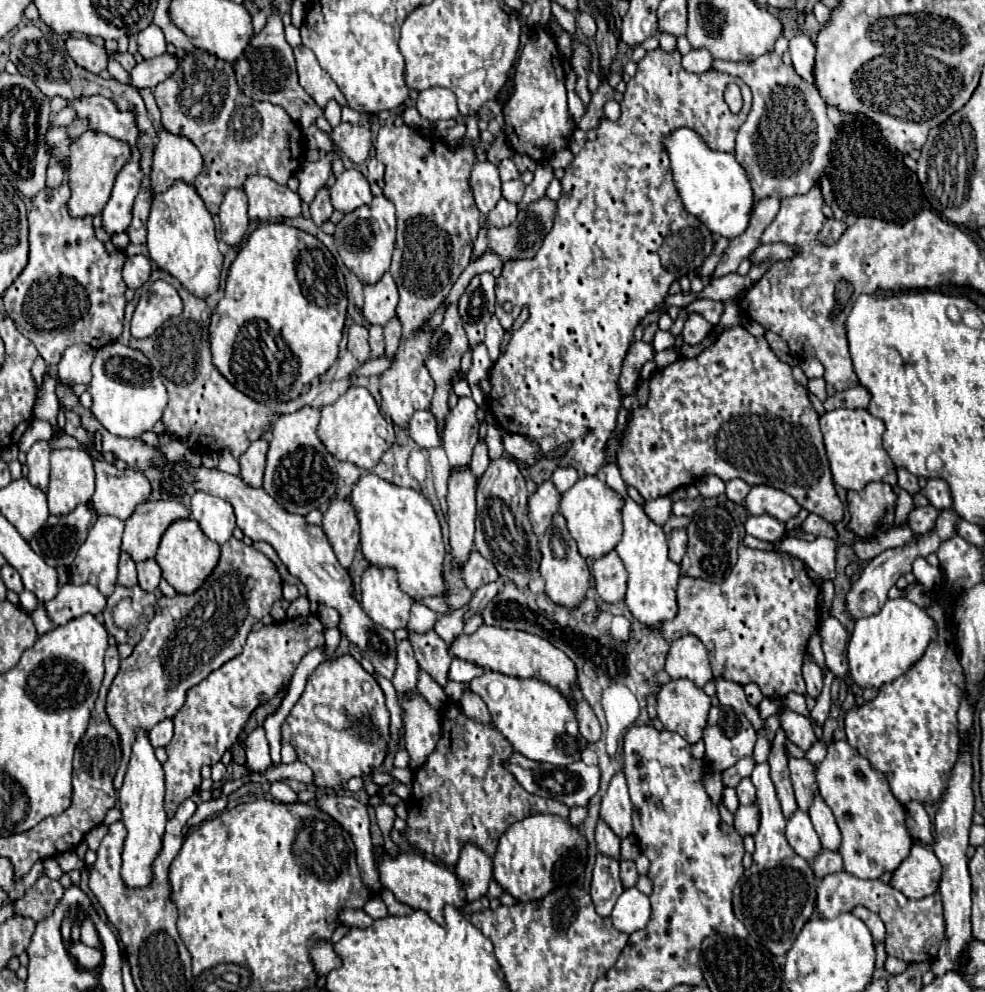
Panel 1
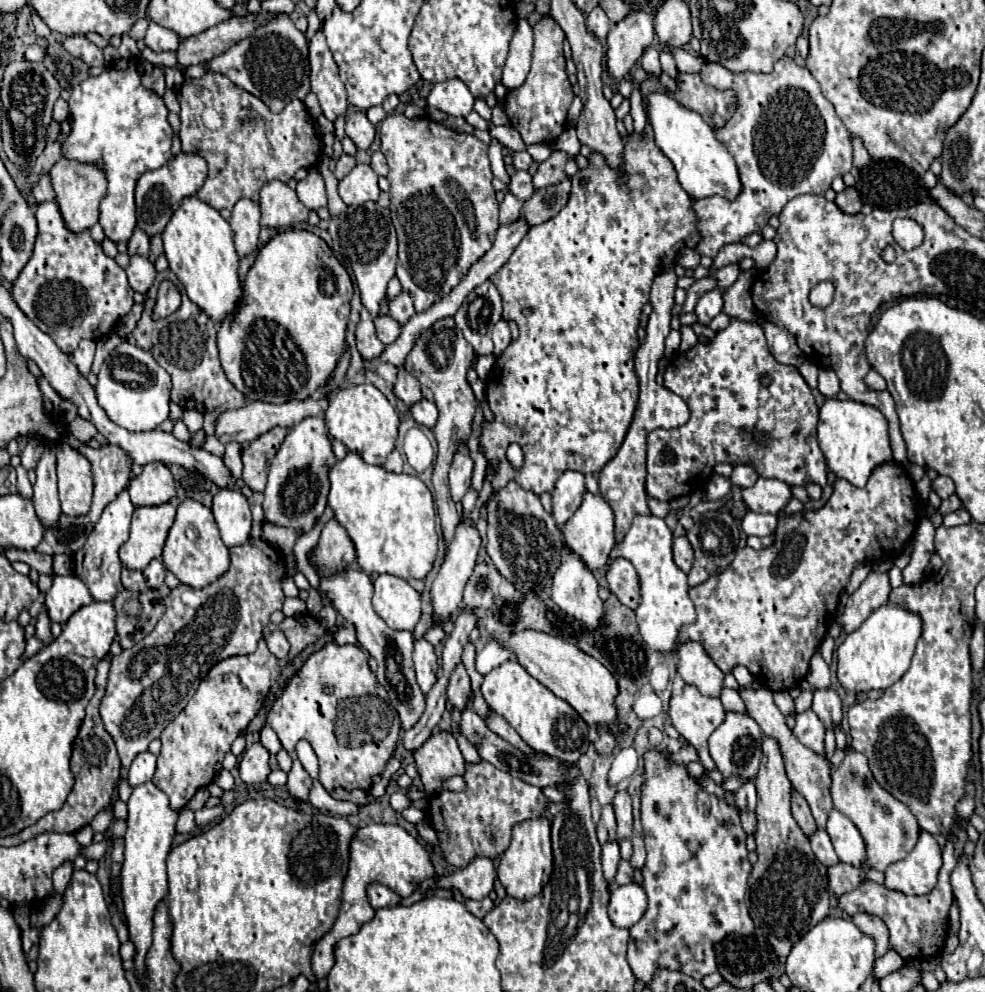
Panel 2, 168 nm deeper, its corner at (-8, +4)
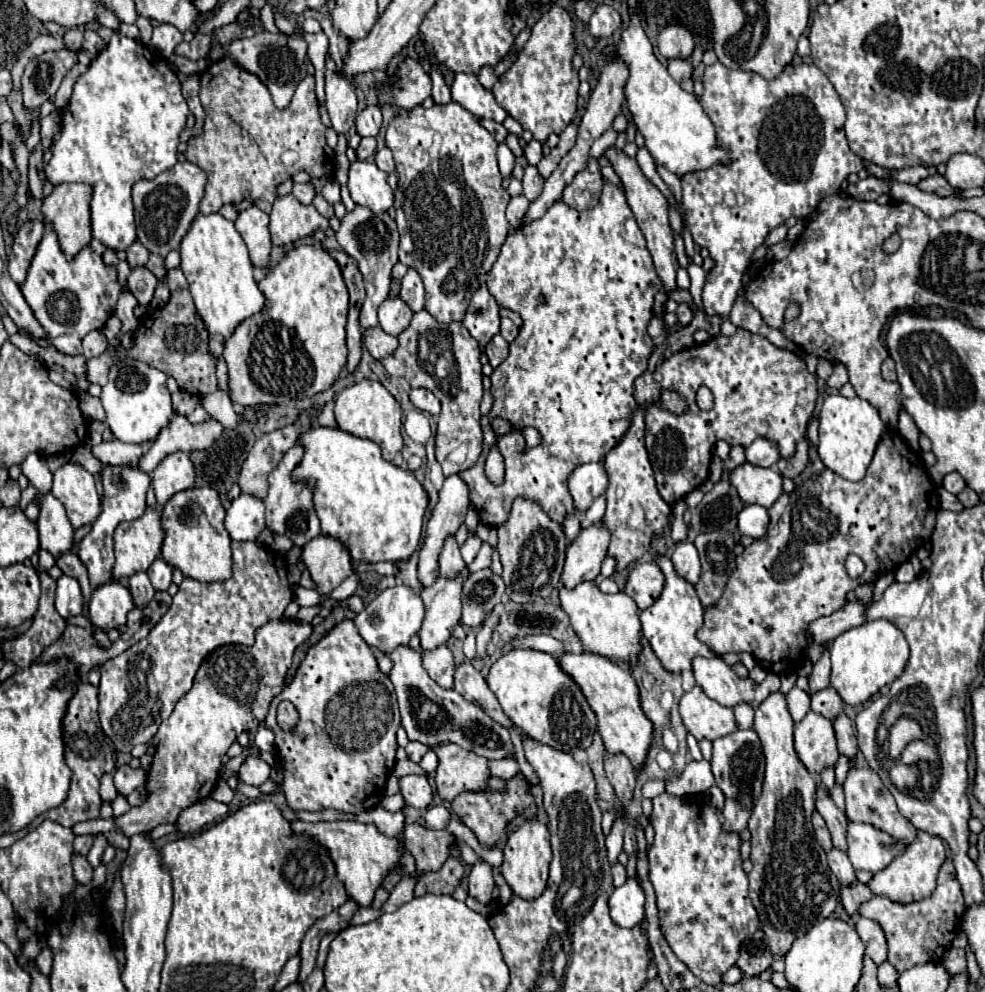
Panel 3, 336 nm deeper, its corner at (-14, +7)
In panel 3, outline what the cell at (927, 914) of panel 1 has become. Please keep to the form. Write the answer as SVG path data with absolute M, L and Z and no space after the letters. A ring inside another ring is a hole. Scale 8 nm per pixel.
M948 859L944 863L944 869L938 873L938 887L934 893L922 901L914 903L894 903L884 895L874 895L870 901L860 905L858 911L862 917L874 919L880 923L888 937L888 961L902 973L914 965L928 963L928 961L940 961L942 955L950 949L954 931L956 931L956 921L962 919L964 915L964 897L960 891L960 885L956 881L954 865ZM960 895L960 903L958 903Z

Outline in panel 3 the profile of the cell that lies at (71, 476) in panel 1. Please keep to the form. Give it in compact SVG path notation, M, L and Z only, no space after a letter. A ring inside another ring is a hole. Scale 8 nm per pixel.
M66 463L58 471L54 471L52 493L66 507L68 519L74 529L86 523L94 523L102 511L94 475L78 463Z

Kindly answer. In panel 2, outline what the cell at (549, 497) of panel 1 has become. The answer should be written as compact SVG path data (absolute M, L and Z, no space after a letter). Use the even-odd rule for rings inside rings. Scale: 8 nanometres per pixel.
M564 472L554 488L552 504L554 504L554 520L558 526L566 524L568 518L580 508L582 496L586 492L586 480L582 472Z

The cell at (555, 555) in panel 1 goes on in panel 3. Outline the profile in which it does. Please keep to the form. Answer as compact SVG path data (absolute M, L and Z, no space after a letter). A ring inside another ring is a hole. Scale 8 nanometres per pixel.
M582 581L574 589L568 589L564 585L560 587L560 605L568 613L584 651L606 655L622 663L634 661L640 649L640 621L638 607L630 597L626 597L626 593L620 591L616 595L606 595L592 581Z

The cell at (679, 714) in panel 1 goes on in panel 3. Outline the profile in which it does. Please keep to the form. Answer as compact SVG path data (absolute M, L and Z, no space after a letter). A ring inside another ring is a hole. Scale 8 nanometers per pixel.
M698 685L682 695L680 715L688 733L692 733L698 741L714 741L736 729L732 709L706 697Z

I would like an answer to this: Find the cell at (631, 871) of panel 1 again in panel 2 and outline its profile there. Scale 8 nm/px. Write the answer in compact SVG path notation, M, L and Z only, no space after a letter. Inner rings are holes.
M620 860L618 872L616 872L616 876L614 876L614 882L616 882L618 886L630 884L630 882L632 882L632 874L634 874L634 868L630 866L630 862L628 862L628 860Z

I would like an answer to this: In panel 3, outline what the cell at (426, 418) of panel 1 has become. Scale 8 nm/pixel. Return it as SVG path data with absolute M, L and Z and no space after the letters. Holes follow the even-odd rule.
M412 389L410 401L414 403L416 409L420 409L420 411L432 415L432 417L440 415L440 401L428 389Z

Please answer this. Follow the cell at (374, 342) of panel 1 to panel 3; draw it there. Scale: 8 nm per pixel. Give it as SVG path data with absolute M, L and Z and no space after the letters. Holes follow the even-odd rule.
M388 297L378 309L380 327L388 335L400 335L410 325L410 319L412 319L412 311L402 299L390 299Z

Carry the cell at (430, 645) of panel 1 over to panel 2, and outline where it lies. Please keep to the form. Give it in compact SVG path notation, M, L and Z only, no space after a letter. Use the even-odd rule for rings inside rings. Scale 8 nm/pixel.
M462 664L456 666L456 670L450 676L450 684L448 684L448 702L458 708L464 710L468 706L468 696L472 694L470 690L470 678L466 674L466 668Z

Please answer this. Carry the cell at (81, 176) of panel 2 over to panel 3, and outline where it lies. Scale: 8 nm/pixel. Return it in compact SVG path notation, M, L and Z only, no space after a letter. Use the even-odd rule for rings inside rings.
M62 183L62 185L56 185L54 191L44 199L44 205L42 205L44 219L54 225L54 231L60 239L60 245L62 245L62 251L66 253L66 257L74 257L92 239L90 199L92 199L92 187L88 183Z

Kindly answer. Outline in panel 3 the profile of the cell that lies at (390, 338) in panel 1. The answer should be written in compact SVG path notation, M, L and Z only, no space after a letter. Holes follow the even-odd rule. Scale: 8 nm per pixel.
M408 269L408 273L402 279L400 285L400 299L414 311L422 311L424 309L424 285L422 279L418 277L418 273L414 269Z

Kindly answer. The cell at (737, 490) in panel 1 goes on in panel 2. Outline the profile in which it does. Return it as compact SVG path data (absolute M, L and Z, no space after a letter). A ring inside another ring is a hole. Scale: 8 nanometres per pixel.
M738 464L734 466L734 472L732 472L732 484L738 486L738 488L748 488L752 486L756 480L758 480L758 474L752 466L746 466L746 464Z

